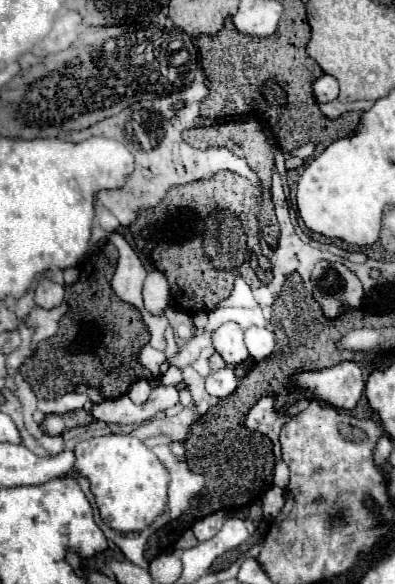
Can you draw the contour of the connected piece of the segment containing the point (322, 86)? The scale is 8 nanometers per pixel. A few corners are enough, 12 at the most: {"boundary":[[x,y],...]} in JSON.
{"boundary":[[323,76],[313,84],[321,104],[333,102],[339,94],[339,82]]}

